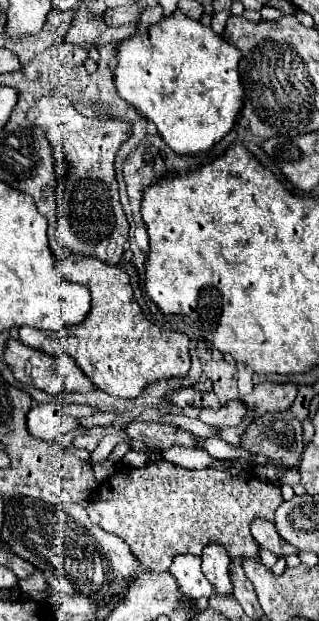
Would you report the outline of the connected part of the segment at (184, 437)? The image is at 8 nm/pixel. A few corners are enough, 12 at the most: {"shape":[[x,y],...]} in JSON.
{"shape":[[130,421],[124,433],[148,447],[194,445],[196,437],[168,423]]}

